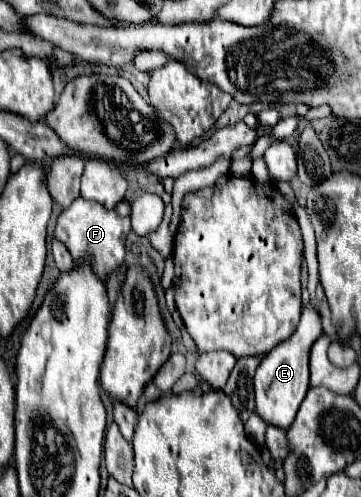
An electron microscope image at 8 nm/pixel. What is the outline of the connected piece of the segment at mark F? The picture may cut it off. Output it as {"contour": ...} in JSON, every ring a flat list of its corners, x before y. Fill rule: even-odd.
{"contour":[[78,197,68,209,64,209,58,215,54,239,62,241,68,247,76,265,90,259,92,261,90,265,96,271,96,277,102,277,102,281,108,283,110,273,118,265,124,263,128,233,130,233,130,217,120,217,114,209,108,211,96,201,86,201,82,197]]}

